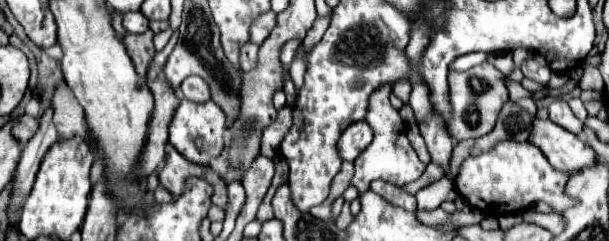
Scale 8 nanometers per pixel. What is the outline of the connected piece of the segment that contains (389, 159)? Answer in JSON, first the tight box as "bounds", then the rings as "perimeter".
{"bounds":[352,86,426,192],"perimeter":[[[382,86],[370,98],[366,122],[374,130],[374,140],[356,158],[356,172],[354,172],[352,184],[358,188],[358,192],[366,192],[370,188],[370,182],[378,180],[378,178],[386,180],[390,184],[396,184],[396,186],[404,186],[404,184],[414,182],[416,178],[420,178],[424,174],[424,170],[426,170],[426,164],[420,162],[414,148],[410,146],[410,142],[406,138],[406,126],[404,126],[404,122],[402,122],[402,118],[398,114],[398,110],[390,104],[388,96],[390,96],[390,86]]]}

